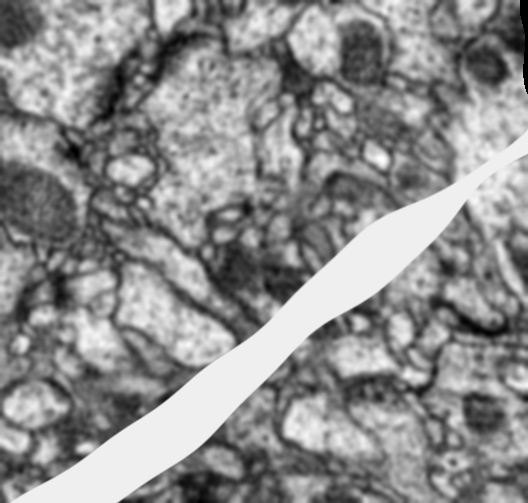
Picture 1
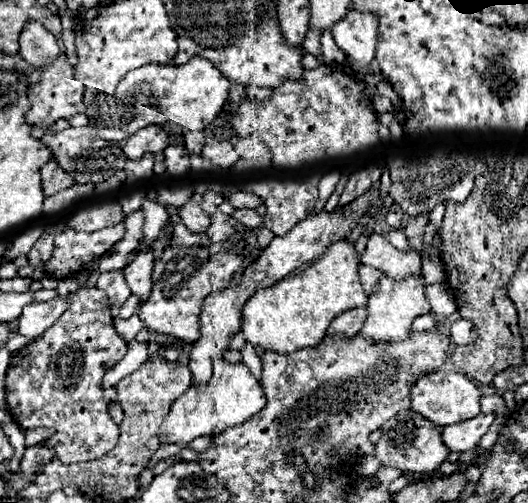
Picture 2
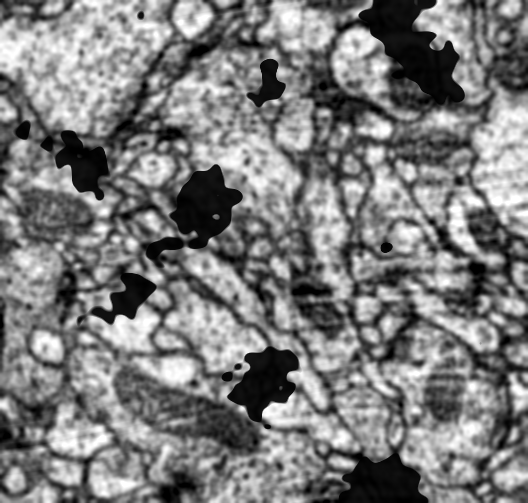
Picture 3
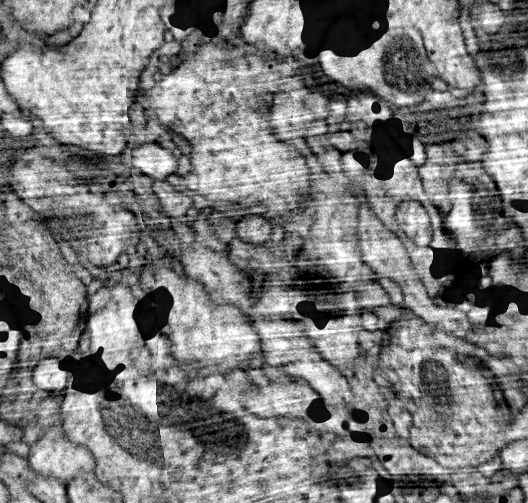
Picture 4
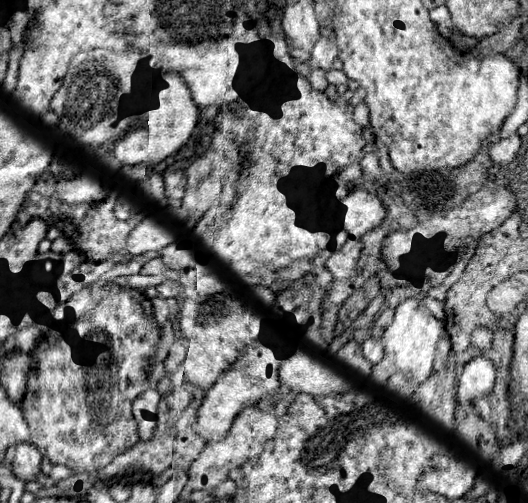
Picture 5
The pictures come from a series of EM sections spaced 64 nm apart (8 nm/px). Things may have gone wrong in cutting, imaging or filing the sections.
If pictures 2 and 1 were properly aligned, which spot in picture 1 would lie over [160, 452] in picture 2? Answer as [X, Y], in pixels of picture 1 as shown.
[386, 485]

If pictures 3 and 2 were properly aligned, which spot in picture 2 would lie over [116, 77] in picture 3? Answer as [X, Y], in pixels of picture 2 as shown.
[435, 117]

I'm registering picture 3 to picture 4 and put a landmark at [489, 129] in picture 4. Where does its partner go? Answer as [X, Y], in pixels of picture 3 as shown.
[484, 146]

